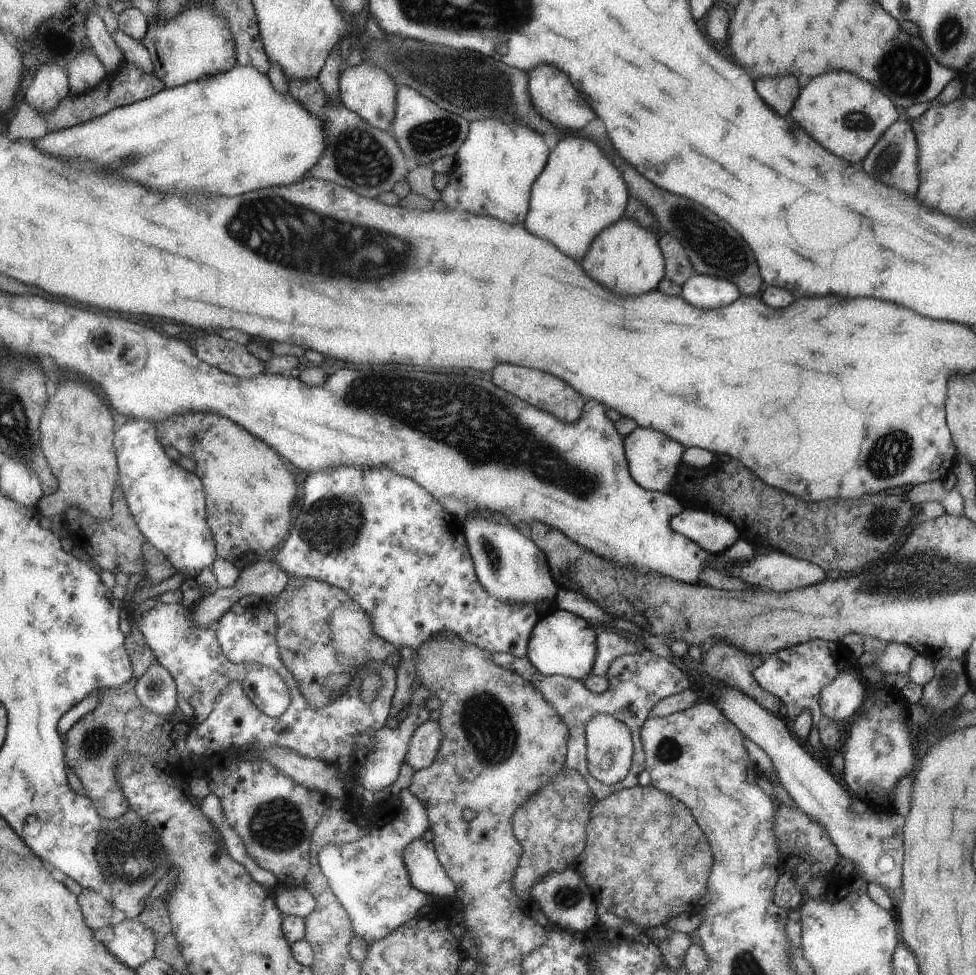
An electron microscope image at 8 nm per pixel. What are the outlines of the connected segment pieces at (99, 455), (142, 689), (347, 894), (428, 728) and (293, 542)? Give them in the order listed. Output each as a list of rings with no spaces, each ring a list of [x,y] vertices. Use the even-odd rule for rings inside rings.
[[[65,380],[59,384],[57,394],[49,398],[41,419],[41,444],[53,470],[65,476],[57,476],[61,488],[39,502],[42,516],[63,516],[67,508],[77,506],[97,520],[111,520],[113,495],[120,485],[113,420],[113,412],[109,418],[109,406],[93,394],[93,388],[87,382]]]
[[[156,659],[144,675],[137,679],[135,691],[141,704],[149,712],[159,716],[169,715],[176,707],[177,691],[174,680],[168,669],[163,668]]]
[[[408,788],[399,791],[397,800],[399,806],[394,812],[389,813],[385,818],[374,819],[370,831],[365,836],[355,842],[325,845],[317,854],[320,871],[327,877],[329,888],[348,911],[353,932],[356,932],[357,937],[361,938],[367,946],[371,946],[375,940],[391,935],[397,928],[401,928],[403,924],[415,918],[417,912],[427,905],[426,893],[413,888],[403,857],[404,848],[412,840],[421,837],[429,828],[427,810]]]
[[[426,720],[415,728],[409,739],[408,751],[404,754],[404,762],[416,771],[429,766],[436,758],[440,747],[442,732],[435,721]]]
[[[341,466],[341,468],[321,468],[321,472],[309,472],[305,482],[303,482],[303,498],[301,498],[301,509],[297,514],[296,522],[293,524],[292,531],[289,532],[288,539],[281,545],[277,552],[271,554],[273,562],[287,572],[287,576],[309,577],[327,584],[344,589],[346,593],[361,608],[368,613],[373,620],[373,628],[377,636],[389,641],[389,644],[396,645],[397,648],[417,648],[421,643],[425,643],[429,635],[437,631],[453,632],[453,636],[459,636],[465,644],[477,646],[481,650],[490,653],[509,653],[516,657],[525,657],[527,654],[527,643],[531,630],[541,616],[552,609],[550,604],[507,604],[505,601],[497,600],[479,581],[476,575],[475,565],[472,555],[465,542],[464,526],[462,519],[445,512],[440,501],[429,493],[427,489],[421,488],[414,480],[409,477],[399,476],[396,472],[391,472],[387,466],[385,468],[355,468],[355,466]]]

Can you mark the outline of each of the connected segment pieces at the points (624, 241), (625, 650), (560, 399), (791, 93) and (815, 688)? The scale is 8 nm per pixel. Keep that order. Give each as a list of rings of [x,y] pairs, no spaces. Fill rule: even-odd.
[[[624,216],[604,228],[589,247],[589,256],[581,260],[585,264],[585,272],[599,280],[599,284],[607,286],[617,294],[643,294],[657,288],[665,274],[664,253],[661,252],[659,240],[648,229],[641,228],[637,221]]]
[[[601,632],[596,636],[595,660],[588,674],[603,676],[617,656],[639,654],[644,649],[643,642],[635,640],[634,637],[628,639],[621,632]]]
[[[497,364],[497,368],[493,368],[491,380],[493,380],[493,384],[497,384],[497,388],[505,388],[505,392],[513,392],[513,396],[557,417],[557,420],[563,424],[571,424],[583,414],[583,404],[585,404],[583,398],[571,386],[567,386],[563,380],[559,380],[547,372],[529,370],[529,368],[511,366],[511,364]]]
[[[775,76],[775,78],[757,78],[757,92],[761,92],[761,98],[775,108],[777,112],[787,114],[791,104],[796,102],[796,96],[800,94],[801,84],[796,76]]]
[[[811,639],[766,655],[764,662],[752,672],[752,676],[761,688],[784,701],[787,717],[796,719],[801,712],[809,712],[811,724],[818,732],[819,741],[823,748],[827,748],[833,746],[839,736],[837,724],[844,722],[829,720],[820,712],[820,692],[844,670],[855,669],[855,674],[858,674],[861,668],[855,664],[855,658],[839,642]],[[852,665],[855,665],[854,668]]]

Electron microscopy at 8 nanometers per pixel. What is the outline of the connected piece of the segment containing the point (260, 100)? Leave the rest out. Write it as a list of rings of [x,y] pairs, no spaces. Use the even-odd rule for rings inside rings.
[[[235,65],[227,72],[217,72],[217,76],[205,76],[197,82],[163,88],[85,124],[49,132],[37,142],[37,146],[51,154],[95,160],[115,172],[123,172],[125,178],[133,178],[149,190],[195,192],[197,188],[197,192],[235,196],[267,186],[287,186],[306,176],[323,154],[327,142],[325,136],[323,118],[313,116],[291,94],[277,92],[265,73],[257,72],[251,66]]]

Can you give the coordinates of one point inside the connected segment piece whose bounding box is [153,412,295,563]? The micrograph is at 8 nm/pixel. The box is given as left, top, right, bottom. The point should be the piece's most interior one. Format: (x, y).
(247, 490)

